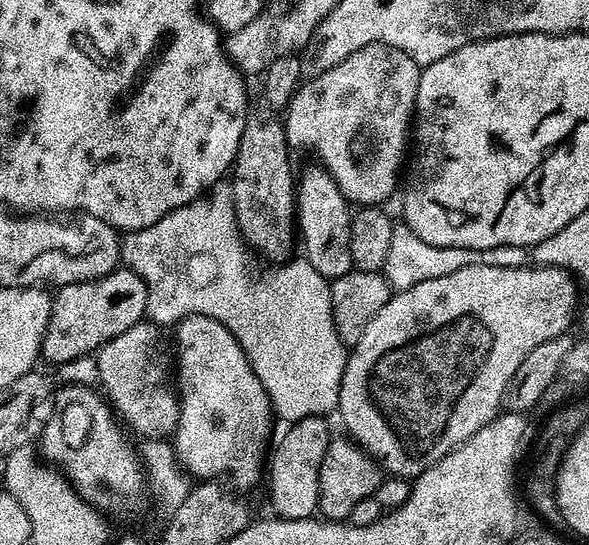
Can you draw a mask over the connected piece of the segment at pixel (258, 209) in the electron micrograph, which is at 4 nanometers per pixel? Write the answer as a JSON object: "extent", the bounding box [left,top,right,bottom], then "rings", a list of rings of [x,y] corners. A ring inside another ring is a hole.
{"extent":[229,110,297,260],"rings":[[[263,110],[250,111],[229,174],[229,185],[235,201],[239,233],[244,242],[256,255],[268,254],[271,260],[283,260],[290,255],[287,253],[291,245],[297,242],[297,174],[291,171],[293,156],[287,144],[287,134],[283,131],[283,122],[275,119],[278,117],[274,113]]]}

